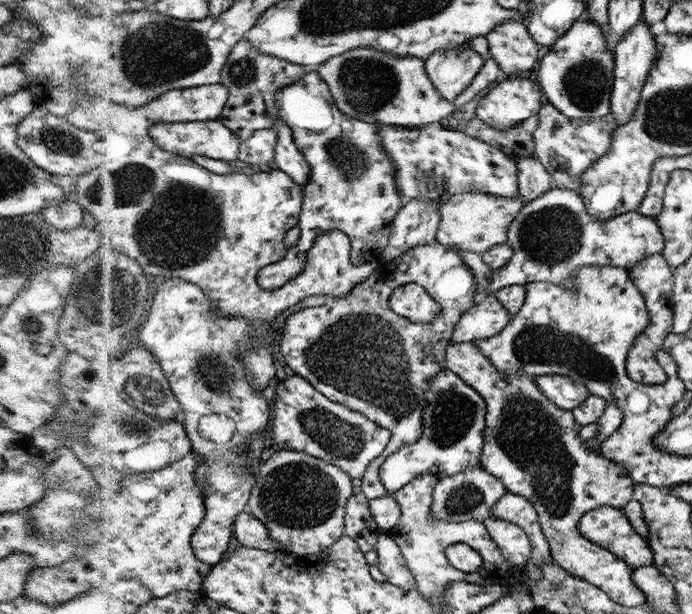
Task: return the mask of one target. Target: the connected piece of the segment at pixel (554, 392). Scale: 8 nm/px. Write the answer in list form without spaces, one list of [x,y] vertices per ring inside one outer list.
[[[542,375],[535,377],[535,382],[558,408],[572,411],[581,407],[591,395],[585,384],[562,375]]]

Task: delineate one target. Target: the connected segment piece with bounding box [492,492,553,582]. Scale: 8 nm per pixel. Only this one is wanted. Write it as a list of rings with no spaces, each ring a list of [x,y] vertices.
[[[506,493],[494,505],[492,518],[504,520],[518,525],[526,531],[532,545],[532,557],[524,564],[524,572],[528,576],[528,582],[542,580],[540,564],[552,562],[550,547],[538,522],[538,513],[532,506],[532,501],[526,497],[514,493]]]

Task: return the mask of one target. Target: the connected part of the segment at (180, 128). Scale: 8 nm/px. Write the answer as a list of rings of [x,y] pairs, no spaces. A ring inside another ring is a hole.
[[[223,119],[185,123],[158,123],[152,125],[149,132],[154,141],[166,151],[181,156],[185,155],[187,158],[200,155],[220,161],[239,161],[244,142],[238,133],[233,132],[229,125],[223,123]]]

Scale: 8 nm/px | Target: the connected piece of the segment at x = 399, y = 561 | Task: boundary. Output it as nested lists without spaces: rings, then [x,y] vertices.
[[[381,532],[375,548],[378,555],[377,566],[390,584],[398,585],[404,590],[414,589],[417,587],[414,574],[406,566],[399,547],[390,533]]]

